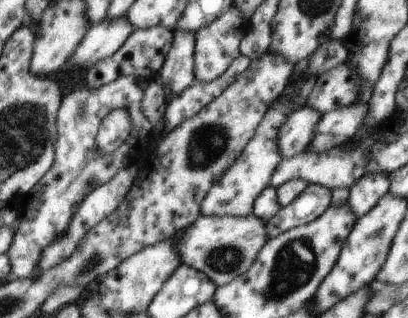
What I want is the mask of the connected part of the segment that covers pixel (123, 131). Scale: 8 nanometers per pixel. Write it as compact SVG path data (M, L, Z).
M126 108L115 109L99 127L97 145L103 153L113 154L122 147L133 132L132 118Z

